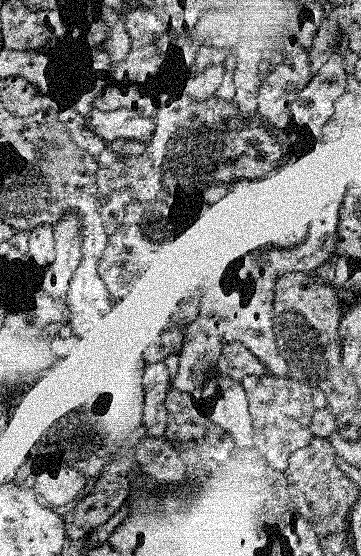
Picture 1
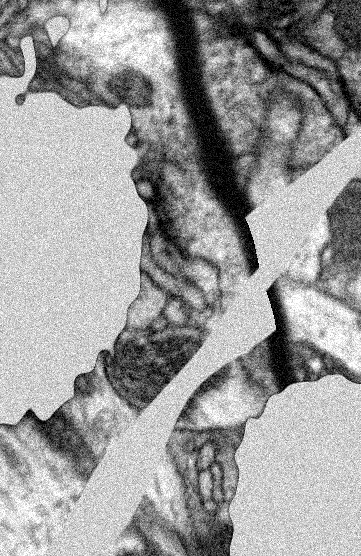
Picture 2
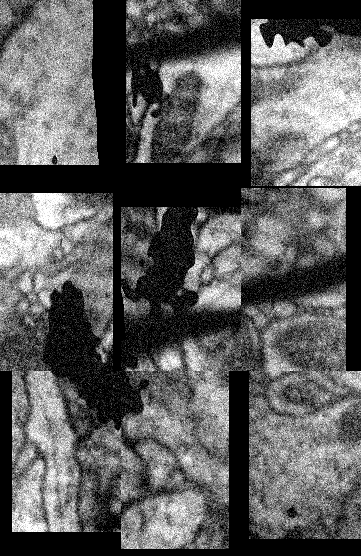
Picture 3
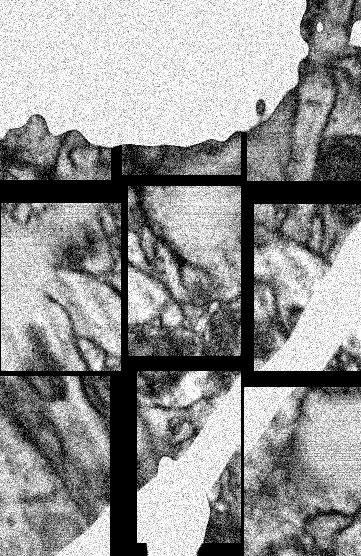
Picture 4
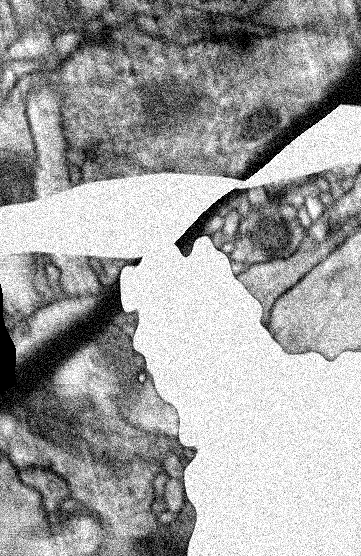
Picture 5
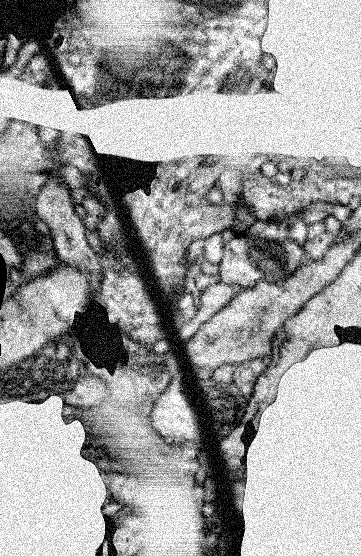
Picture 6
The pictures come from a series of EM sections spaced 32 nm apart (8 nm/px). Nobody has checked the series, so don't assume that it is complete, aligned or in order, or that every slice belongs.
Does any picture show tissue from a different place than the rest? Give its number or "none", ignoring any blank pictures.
1

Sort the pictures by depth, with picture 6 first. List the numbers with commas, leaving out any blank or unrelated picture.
6, 2, 5, 4, 3

